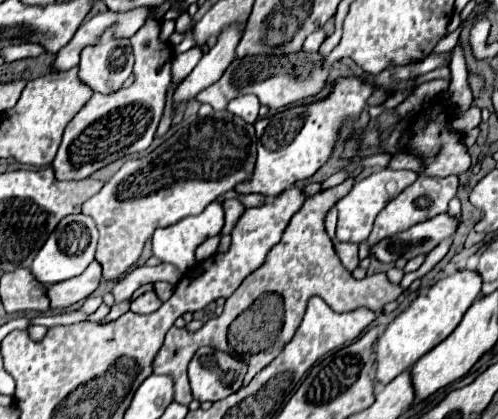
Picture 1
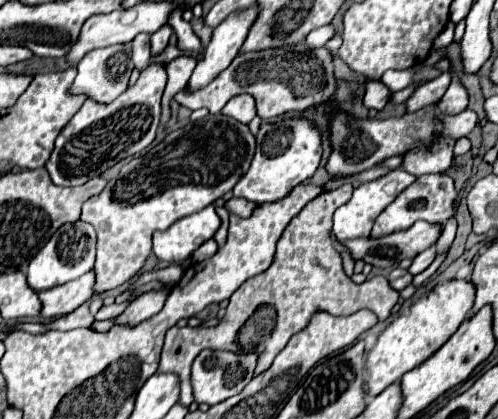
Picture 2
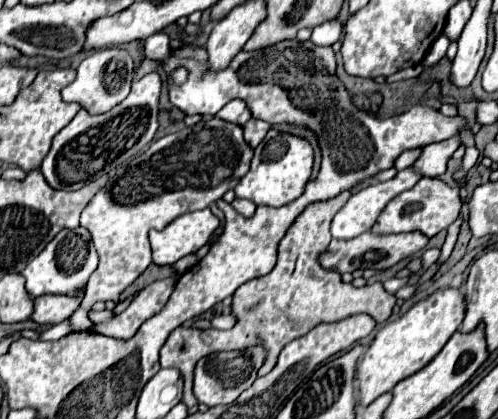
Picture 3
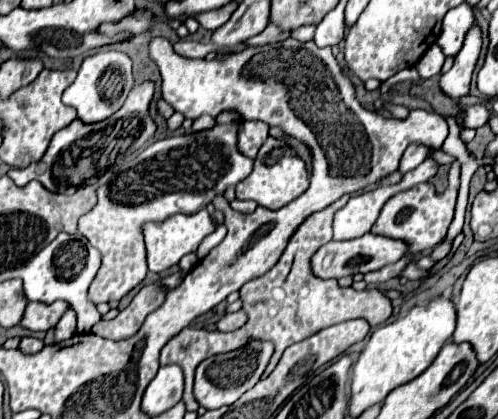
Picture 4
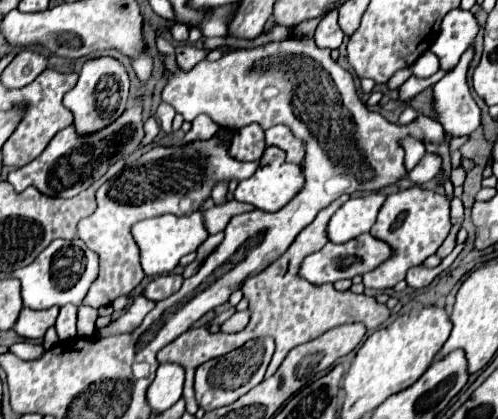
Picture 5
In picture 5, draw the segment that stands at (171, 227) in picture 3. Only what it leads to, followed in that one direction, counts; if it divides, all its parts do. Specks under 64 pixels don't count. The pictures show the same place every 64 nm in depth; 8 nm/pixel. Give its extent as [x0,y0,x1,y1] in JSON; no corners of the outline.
[132,212,208,276]

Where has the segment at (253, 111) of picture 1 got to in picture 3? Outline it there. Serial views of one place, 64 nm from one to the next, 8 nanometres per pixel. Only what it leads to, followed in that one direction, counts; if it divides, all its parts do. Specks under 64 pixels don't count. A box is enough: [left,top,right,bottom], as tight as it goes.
[218,98,252,126]

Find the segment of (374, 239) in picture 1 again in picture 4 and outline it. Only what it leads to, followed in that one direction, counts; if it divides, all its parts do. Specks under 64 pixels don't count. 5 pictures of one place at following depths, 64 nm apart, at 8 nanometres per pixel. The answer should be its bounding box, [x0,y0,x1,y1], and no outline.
[363,176,460,284]

